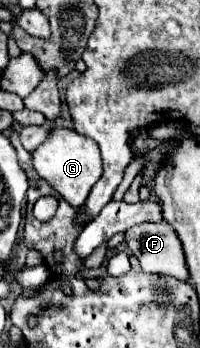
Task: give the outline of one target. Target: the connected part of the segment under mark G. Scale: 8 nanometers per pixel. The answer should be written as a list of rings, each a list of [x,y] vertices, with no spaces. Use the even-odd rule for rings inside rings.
[[[64,127],[52,129],[46,141],[38,145],[36,151],[32,151],[32,165],[36,173],[50,187],[54,187],[72,207],[82,207],[94,183],[102,177],[102,157],[98,145],[92,139],[76,133],[74,129],[64,129]]]

